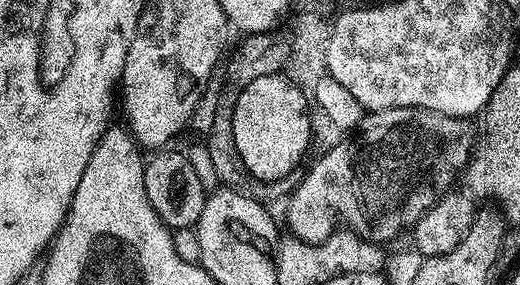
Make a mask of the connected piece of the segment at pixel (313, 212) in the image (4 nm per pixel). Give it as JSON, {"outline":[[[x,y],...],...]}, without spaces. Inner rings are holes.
{"outline":[[[395,107],[365,114],[354,133],[341,138],[330,153],[319,156],[297,185],[288,203],[288,227],[292,230],[289,232],[307,243],[321,243],[334,230],[332,218],[336,211],[364,241],[389,242],[399,233],[407,232],[445,195],[458,169],[467,164],[472,139],[465,125],[464,119],[421,107]]]}

